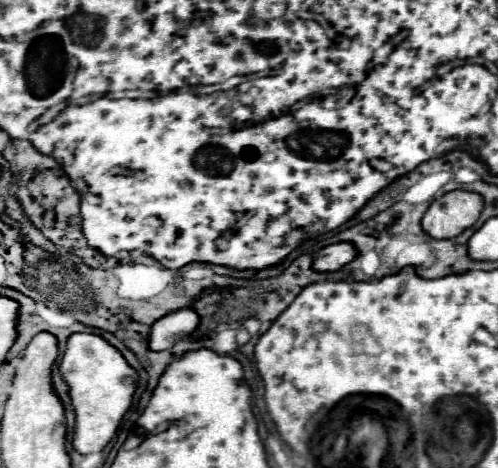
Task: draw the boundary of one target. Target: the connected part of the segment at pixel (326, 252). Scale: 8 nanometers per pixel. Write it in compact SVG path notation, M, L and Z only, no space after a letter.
M350 242L330 244L330 246L324 246L316 254L316 258L312 262L312 270L316 270L316 272L336 272L342 266L346 266L354 256L356 256L356 248Z

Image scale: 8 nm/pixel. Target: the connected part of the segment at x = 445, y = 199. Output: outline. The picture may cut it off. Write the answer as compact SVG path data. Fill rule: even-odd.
M454 190L436 198L422 218L422 230L432 238L456 238L470 228L482 212L482 198L474 192Z

